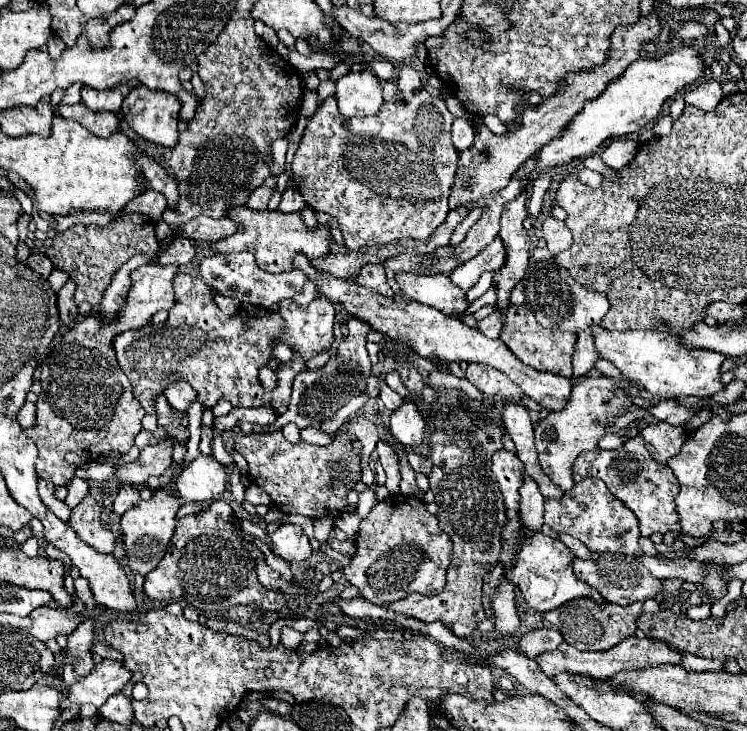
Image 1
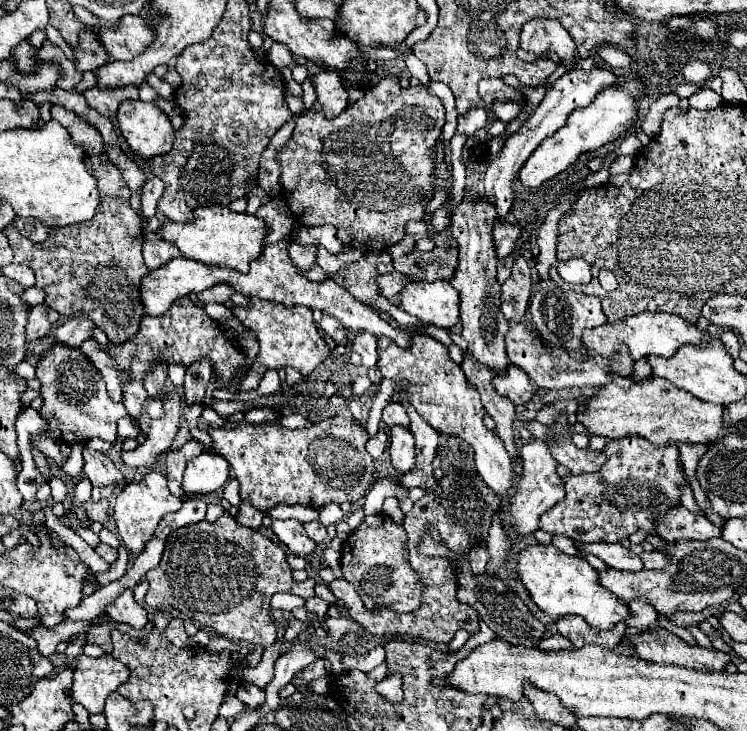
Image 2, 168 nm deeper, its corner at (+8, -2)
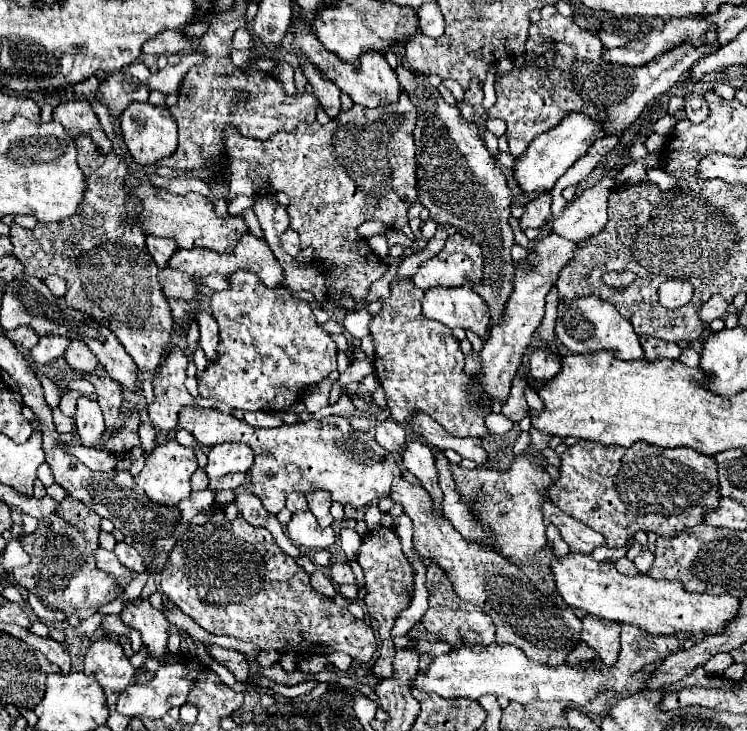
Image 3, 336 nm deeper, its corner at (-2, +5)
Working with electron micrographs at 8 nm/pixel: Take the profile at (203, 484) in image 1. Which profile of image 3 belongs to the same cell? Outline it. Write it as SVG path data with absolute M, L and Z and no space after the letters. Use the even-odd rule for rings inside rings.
M223 443L207 453L205 473L209 479L219 479L227 473L247 473L253 463L253 451L243 443Z

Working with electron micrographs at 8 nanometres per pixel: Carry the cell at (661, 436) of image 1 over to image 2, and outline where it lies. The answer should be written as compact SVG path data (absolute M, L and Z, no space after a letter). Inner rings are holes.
M643 438L609 440L603 470L591 474L569 474L563 478L565 498L541 514L539 528L549 534L563 534L579 542L619 542L639 528L650 532L659 514L681 506L685 476L679 466L677 446L653 446ZM629 502L651 502L649 510Z

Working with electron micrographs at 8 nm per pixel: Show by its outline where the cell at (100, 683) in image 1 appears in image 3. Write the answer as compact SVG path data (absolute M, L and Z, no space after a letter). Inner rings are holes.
M101 637L87 649L83 672L95 677L103 687L107 707L113 707L119 693L135 683L135 667L123 655L121 645L107 637Z

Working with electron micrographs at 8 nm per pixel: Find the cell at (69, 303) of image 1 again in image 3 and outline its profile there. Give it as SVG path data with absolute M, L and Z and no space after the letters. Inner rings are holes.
M21 325L21 327L17 327L15 331L7 331L5 333L19 349L31 349L31 347L35 347L35 343L39 343L39 335L35 333L35 329L31 327L27 327L27 325Z

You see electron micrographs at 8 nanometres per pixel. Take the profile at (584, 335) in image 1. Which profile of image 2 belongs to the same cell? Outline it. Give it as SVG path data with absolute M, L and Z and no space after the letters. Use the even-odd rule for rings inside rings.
M641 312L637 316L629 316L629 320L617 320L613 324L603 324L599 328L591 328L585 330L583 334L583 342L589 348L589 356L613 356L617 352L617 346L621 346L623 342L629 346L629 352L633 354L633 360L639 360L641 356L661 356L661 358L669 358L675 354L677 348L685 346L685 344L697 344L705 338L713 338L711 334L703 334L701 330L697 330L695 324L687 324L683 318L677 318L673 314L661 314L661 312Z

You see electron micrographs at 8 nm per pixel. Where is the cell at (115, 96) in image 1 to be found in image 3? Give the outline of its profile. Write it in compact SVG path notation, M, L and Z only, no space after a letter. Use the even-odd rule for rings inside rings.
M115 71L105 81L99 83L97 99L111 111L111 115L119 117L129 103L133 101L145 103L149 99L149 89L131 75Z

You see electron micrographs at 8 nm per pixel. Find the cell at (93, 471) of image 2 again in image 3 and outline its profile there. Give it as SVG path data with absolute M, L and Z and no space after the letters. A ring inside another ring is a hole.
M87 397L77 399L77 413L75 413L75 427L79 433L79 439L85 447L97 447L103 433L103 413L97 401L91 401Z

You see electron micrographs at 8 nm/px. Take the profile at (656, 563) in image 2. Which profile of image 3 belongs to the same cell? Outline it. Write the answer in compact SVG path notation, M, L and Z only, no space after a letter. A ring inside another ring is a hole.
M643 551L637 559L635 559L635 565L637 565L637 569L639 569L639 573L643 573L643 575L647 575L649 573L649 569L653 567L653 561L655 561L655 553L653 551Z

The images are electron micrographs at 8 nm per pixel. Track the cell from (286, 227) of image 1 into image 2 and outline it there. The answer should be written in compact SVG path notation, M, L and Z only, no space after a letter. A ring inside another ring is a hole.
M201 206L195 208L195 216L191 222L165 222L157 234L167 240L173 242L179 250L181 256L197 260L197 262L205 262L211 266L223 266L223 268L233 268L239 272L249 270L249 262L253 258L257 258L257 254L261 254L263 250L263 238L265 238L265 222L261 222L257 216L249 216L249 214L237 214L231 212L227 206Z

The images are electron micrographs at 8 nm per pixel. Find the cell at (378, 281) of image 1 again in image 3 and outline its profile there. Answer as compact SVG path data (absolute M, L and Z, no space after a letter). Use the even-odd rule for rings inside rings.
M463 231L449 235L439 255L425 261L411 277L415 287L457 287L467 281L481 281L483 255L475 239Z

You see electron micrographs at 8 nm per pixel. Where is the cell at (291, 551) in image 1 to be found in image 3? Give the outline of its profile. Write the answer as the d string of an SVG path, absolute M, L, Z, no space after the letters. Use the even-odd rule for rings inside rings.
M299 511L287 523L287 535L297 547L327 549L335 543L335 531L331 527L321 529L311 511Z

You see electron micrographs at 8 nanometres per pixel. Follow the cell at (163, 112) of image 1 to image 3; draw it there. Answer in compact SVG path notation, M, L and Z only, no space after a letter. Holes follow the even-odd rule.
M131 103L121 113L121 131L131 157L141 165L153 165L157 159L171 155L177 149L177 125L169 109L151 103Z

